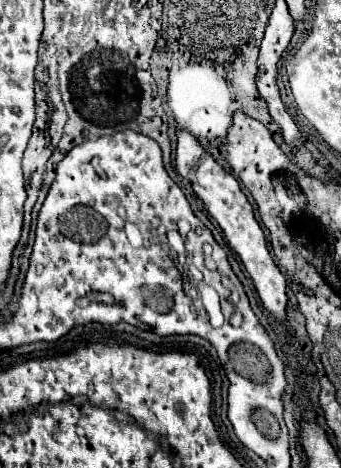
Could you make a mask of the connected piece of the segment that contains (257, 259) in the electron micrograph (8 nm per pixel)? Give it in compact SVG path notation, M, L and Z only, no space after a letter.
M177 128L177 158L175 160L177 160L177 172L183 178L189 178L195 194L203 200L207 212L223 228L229 246L239 254L249 276L253 278L253 284L257 288L257 294L259 294L263 306L283 324L285 322L285 306L287 306L287 294L285 294L287 282L267 250L265 234L263 234L259 222L255 220L253 208L251 208L247 196L241 192L237 178L233 174L229 174L221 164L217 164L213 160L213 156L209 152L205 152L205 148L197 142L197 138L183 128Z

